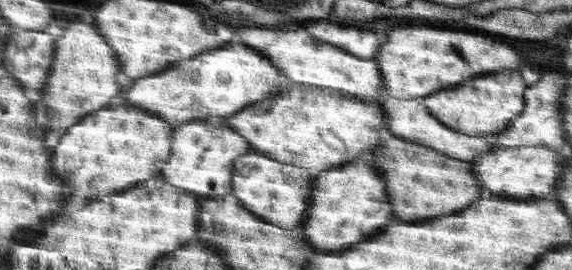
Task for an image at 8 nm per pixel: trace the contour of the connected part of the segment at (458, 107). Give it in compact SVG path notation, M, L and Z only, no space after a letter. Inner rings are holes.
M504 70L502 75L482 75L482 77L470 78L469 81L462 82L453 88L427 95L423 102L432 115L454 131L490 138L508 129L510 123L522 115L527 89L528 86L520 72Z

